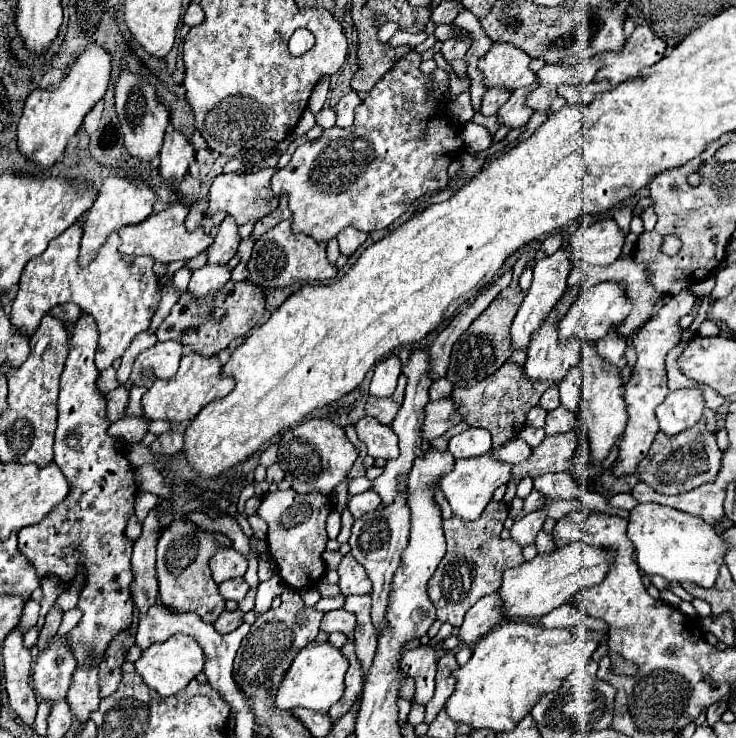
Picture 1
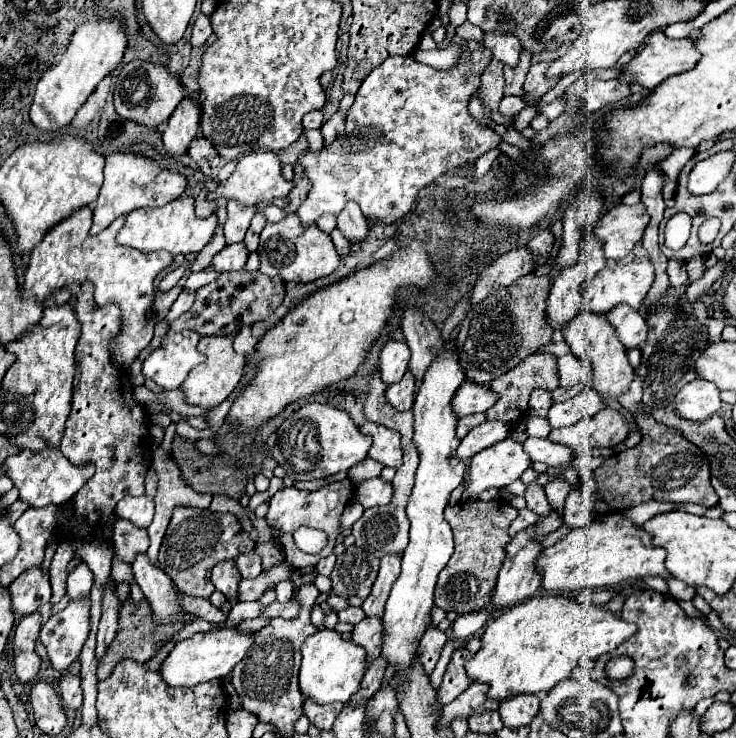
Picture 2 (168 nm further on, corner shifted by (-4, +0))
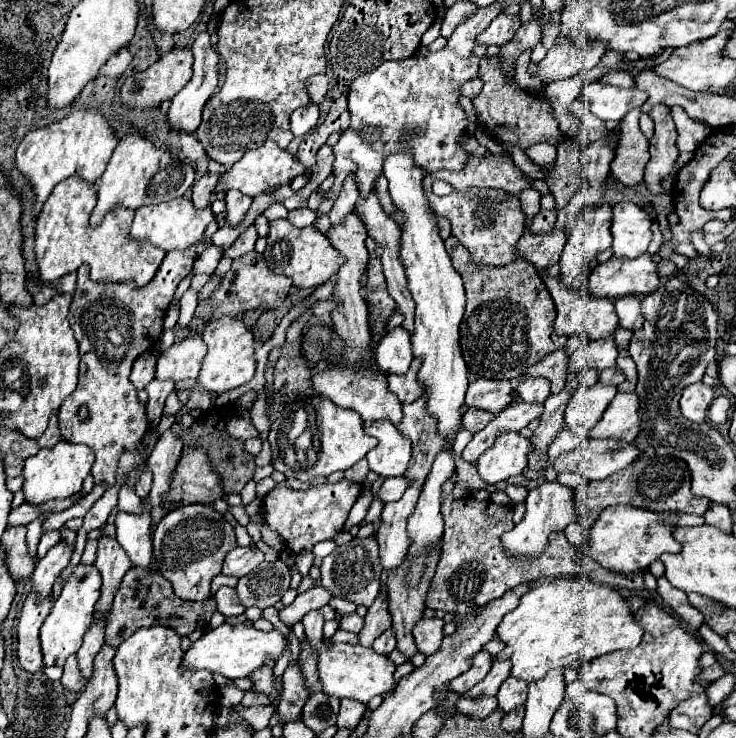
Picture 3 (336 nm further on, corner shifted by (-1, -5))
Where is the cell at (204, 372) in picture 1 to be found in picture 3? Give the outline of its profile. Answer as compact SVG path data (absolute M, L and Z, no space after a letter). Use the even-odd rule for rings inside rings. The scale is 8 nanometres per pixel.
M224 315L222 319L212 319L210 323L206 323L206 327L202 331L202 341L208 347L208 353L206 353L206 359L202 363L202 371L198 377L198 383L202 383L204 389L208 389L214 395L220 395L224 391L230 391L234 387L248 383L254 377L254 371L256 371L256 357L254 357L256 337L244 325L242 317Z

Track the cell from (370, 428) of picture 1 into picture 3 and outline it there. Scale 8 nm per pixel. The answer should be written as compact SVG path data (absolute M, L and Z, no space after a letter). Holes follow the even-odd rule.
M388 421L366 423L366 433L378 439L378 445L366 455L370 469L382 477L404 475L412 453L410 439Z

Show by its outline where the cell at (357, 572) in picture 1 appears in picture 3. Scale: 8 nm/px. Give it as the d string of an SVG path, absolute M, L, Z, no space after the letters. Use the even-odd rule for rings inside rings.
M354 537L348 545L340 545L336 547L328 557L322 559L320 565L322 571L322 585L334 595L334 597L342 597L348 599L356 605L364 605L370 607L380 591L380 575L382 575L382 565L378 559L378 543L376 539L360 539Z

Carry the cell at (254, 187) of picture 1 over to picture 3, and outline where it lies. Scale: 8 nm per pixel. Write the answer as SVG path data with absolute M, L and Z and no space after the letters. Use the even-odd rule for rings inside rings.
M266 141L262 147L254 149L254 151L246 151L244 157L232 165L230 171L226 171L220 181L218 181L218 189L222 191L230 191L230 189L238 189L244 195L258 195L264 193L266 189L274 187L274 185L284 185L290 183L294 177L298 175L306 175L308 169L294 157L290 155L286 149L280 149L274 141Z

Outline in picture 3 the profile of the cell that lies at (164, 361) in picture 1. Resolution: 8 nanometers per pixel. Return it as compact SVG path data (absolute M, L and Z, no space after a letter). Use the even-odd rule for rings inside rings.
M200 335L184 337L180 345L172 345L160 355L156 363L156 379L170 379L174 383L182 379L198 379L204 355L206 347Z

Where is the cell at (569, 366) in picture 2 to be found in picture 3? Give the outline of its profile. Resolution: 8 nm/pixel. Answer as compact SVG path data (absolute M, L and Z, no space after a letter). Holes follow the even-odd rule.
M606 337L606 339L594 339L588 341L584 347L580 347L572 357L570 357L570 373L576 369L586 369L586 367L594 367L594 369L608 369L616 365L616 355L618 349L614 345L614 337Z

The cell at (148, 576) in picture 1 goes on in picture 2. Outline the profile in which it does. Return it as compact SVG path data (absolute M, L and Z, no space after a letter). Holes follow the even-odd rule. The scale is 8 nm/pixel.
M161 446L153 448L151 468L155 468L159 474L159 488L155 494L155 518L147 526L147 534L151 540L151 546L147 550L147 558L153 566L157 566L159 546L161 546L161 540L163 540L165 530L169 526L169 520L173 516L173 510L177 506L185 506L185 504L191 504L195 508L207 508L211 502L211 494L193 492L181 480L177 464L171 458L165 458L165 452L161 450Z

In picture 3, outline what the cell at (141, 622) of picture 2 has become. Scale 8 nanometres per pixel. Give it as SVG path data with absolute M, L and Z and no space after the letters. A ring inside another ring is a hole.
M132 567L124 575L120 589L114 597L106 623L106 643L118 647L128 635L138 631L140 627L152 627L152 625L166 625L166 627L172 625L172 629L176 629L178 635L190 637L198 629L198 621L200 621L200 629L204 629L210 623L214 611L216 611L216 603L212 597L206 601L178 599L172 591L172 583L168 583L168 579L164 579L158 571Z

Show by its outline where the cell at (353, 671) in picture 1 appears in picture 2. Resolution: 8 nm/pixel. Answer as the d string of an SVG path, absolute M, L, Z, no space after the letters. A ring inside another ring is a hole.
M363 618L359 624L355 624L353 630L353 642L363 646L367 650L365 656L365 668L371 668L373 658L379 658L379 642L381 642L381 622L379 618Z

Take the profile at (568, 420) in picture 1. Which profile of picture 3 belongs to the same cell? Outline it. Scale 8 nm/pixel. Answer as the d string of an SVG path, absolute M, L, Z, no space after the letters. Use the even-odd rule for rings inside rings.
M594 383L592 387L578 389L564 411L564 421L573 434L588 433L602 417L618 387L612 383Z

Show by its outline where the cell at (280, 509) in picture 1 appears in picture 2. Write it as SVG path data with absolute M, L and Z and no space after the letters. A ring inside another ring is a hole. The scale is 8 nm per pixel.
M343 478L339 482L331 482L319 490L313 492L305 492L305 490L297 490L297 488L281 488L279 492L275 492L275 496L269 500L269 512L265 516L265 520L269 522L269 526L277 528L281 532L281 536L277 538L277 542L281 544L281 548L285 550L285 560L287 564L291 564L295 570L307 568L307 566L317 566L317 562L329 554L333 554L335 548L335 538L341 534L339 530L339 518L341 512L345 508L345 504L351 500L353 496L353 484L349 478ZM299 526L309 526L309 528L317 528L323 530L329 536L327 546L319 552L319 554L303 554L293 540L293 532Z

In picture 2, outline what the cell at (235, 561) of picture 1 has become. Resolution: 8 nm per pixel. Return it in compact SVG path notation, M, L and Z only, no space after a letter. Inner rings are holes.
M223 560L211 570L211 580L219 592L223 592L229 602L235 602L237 584L241 582L241 572L235 566L235 560Z

